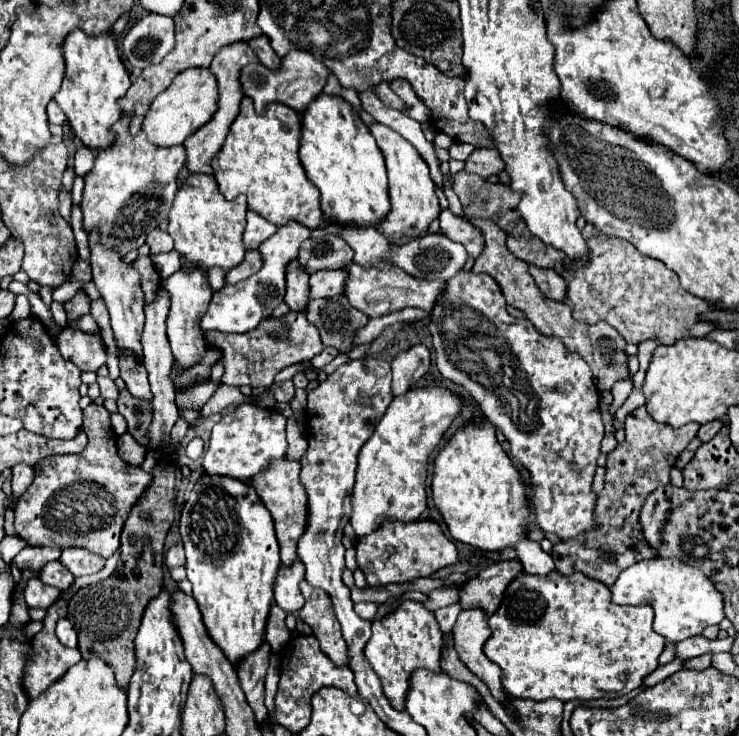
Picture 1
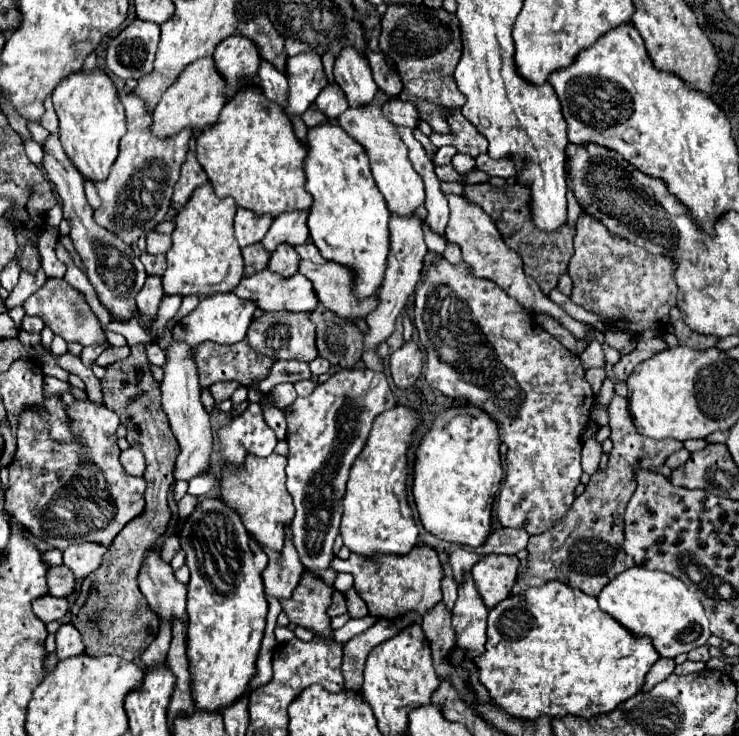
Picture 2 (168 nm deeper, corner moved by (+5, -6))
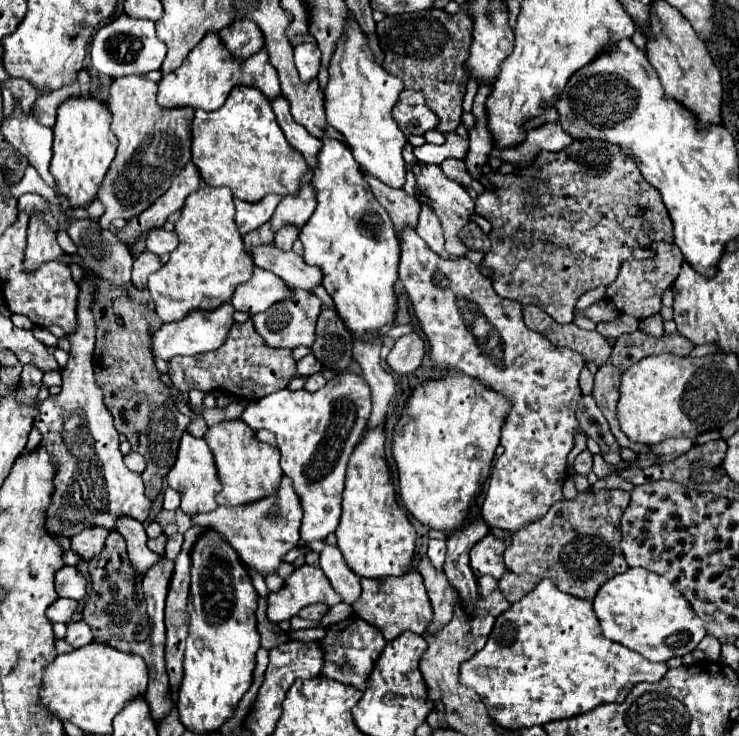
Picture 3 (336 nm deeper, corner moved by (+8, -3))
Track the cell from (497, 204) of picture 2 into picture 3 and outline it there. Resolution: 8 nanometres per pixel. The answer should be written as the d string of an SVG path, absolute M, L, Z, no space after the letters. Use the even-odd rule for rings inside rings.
M572 141L568 149L558 153L540 153L536 165L522 169L520 175L492 173L488 179L496 189L484 191L476 199L476 213L492 225L492 249L484 255L480 269L492 271L492 287L500 297L522 301L522 305L536 305L560 325L572 323L580 295L588 289L610 285L616 279L622 261L650 257L656 241L672 243L672 225L660 193L642 179L632 157L624 155L618 145ZM646 221L652 225L650 231L644 231Z

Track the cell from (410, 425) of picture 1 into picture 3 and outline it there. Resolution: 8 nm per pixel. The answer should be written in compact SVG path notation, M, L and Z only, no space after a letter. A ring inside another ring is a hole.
M368 429L356 445L346 471L346 489L342 501L342 517L336 529L338 549L344 563L366 579L398 577L412 569L416 531L406 513L398 507L394 487L390 483L390 469L384 459L384 429Z

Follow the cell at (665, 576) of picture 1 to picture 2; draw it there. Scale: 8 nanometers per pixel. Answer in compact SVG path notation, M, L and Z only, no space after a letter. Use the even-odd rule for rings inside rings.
M633 566L621 572L603 588L597 596L603 612L619 620L635 636L649 636L655 650L665 658L675 658L677 654L689 652L707 644L711 630L699 598L675 576L661 570L647 570Z

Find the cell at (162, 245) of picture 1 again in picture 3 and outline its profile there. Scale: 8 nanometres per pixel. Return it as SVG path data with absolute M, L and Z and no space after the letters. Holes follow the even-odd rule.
M152 229L148 233L146 243L148 243L148 251L164 255L164 253L172 253L178 247L178 235L166 229Z

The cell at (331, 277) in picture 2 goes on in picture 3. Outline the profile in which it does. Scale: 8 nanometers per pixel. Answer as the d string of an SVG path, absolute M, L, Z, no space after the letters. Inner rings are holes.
M274 243L258 245L254 249L254 263L260 269L276 273L282 281L286 281L288 287L312 291L316 285L320 285L322 279L320 269L306 265L302 255L296 255L294 251L282 251Z

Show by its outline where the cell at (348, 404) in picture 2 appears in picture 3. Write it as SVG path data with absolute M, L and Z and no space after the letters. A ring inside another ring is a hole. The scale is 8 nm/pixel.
M340 373L314 393L306 389L276 391L246 405L240 417L250 425L250 429L268 429L276 435L278 449L282 453L282 471L292 479L298 497L302 499L304 519L300 537L306 543L324 541L326 535L338 527L342 515L346 463L364 435L370 409L370 389L364 379L360 375Z

